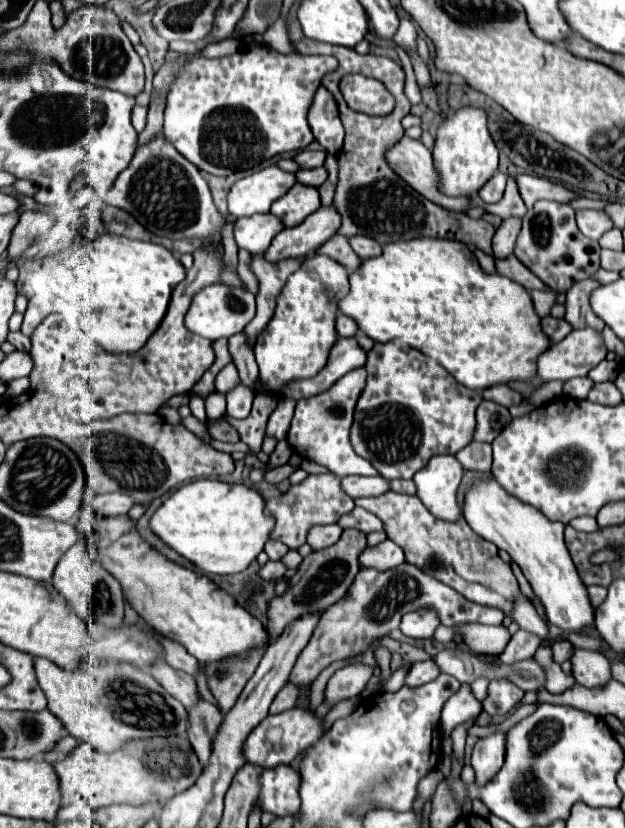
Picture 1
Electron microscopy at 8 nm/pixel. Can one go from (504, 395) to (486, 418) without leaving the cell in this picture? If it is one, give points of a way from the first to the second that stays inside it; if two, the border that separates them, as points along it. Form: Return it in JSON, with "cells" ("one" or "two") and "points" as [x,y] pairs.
{"cells":"two","points":[[484,399],[496,402],[497,404],[503,405],[505,406],[505,408],[509,409]]}

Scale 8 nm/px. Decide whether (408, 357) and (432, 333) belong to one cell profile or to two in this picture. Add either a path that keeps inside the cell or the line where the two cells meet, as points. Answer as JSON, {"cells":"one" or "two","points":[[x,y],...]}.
{"cells":"two","points":[[386,342],[399,339],[411,348],[415,348],[415,350],[419,350],[419,352],[426,354],[429,358],[436,360],[440,365]]}

